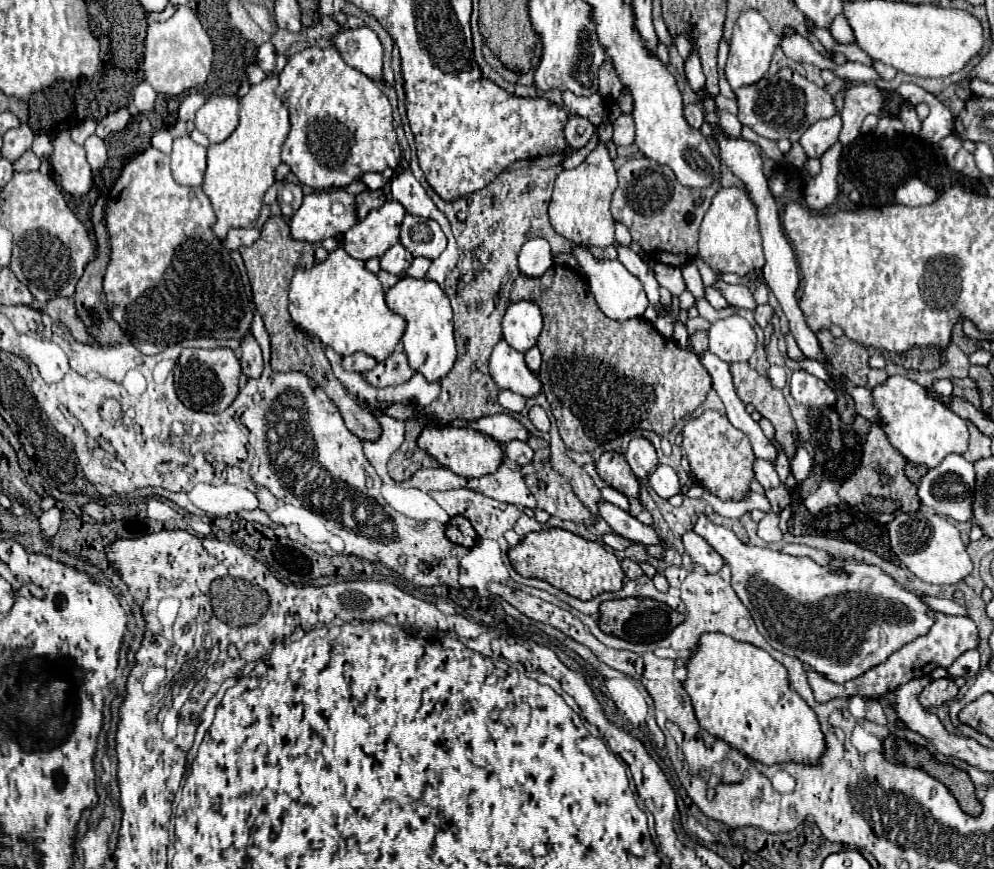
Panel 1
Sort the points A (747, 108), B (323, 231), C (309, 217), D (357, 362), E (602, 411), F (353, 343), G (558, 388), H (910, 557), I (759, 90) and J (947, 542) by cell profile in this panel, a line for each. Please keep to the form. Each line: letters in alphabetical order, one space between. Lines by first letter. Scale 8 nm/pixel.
A I
B C
D
E G
F
H J

